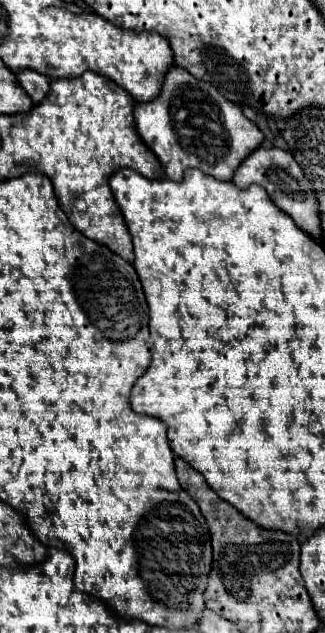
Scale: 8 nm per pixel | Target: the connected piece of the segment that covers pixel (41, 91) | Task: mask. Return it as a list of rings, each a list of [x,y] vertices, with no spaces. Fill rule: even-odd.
[[[23,69],[21,73],[17,73],[17,81],[19,81],[19,85],[21,85],[23,89],[27,89],[27,95],[29,95],[35,103],[39,103],[39,101],[47,95],[47,91],[49,91],[49,79],[45,81],[43,75],[33,73],[31,69]]]

